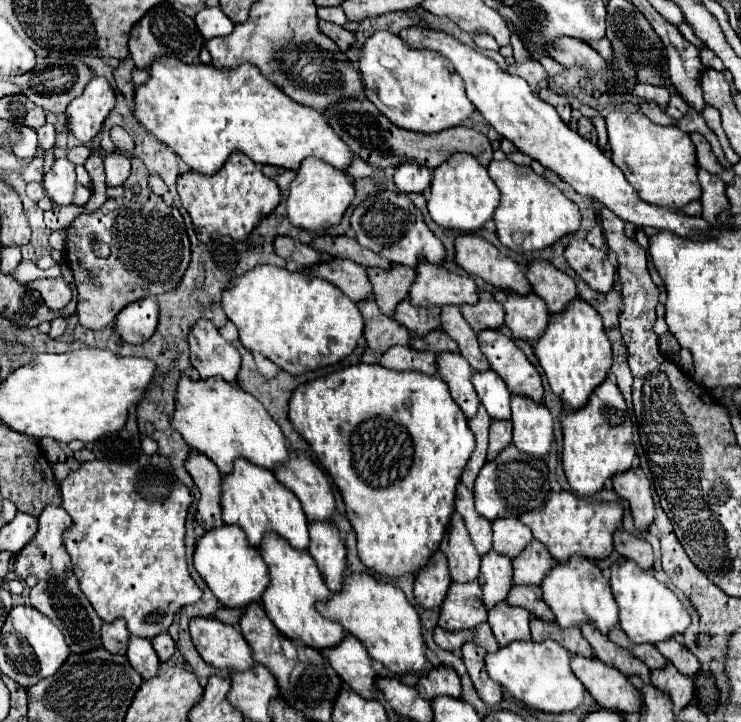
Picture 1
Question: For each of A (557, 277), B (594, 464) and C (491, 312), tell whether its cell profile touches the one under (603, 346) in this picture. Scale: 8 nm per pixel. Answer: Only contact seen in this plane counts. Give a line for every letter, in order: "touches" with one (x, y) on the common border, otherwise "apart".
A: touches (565, 307)
B: touches (588, 397)
C: apart

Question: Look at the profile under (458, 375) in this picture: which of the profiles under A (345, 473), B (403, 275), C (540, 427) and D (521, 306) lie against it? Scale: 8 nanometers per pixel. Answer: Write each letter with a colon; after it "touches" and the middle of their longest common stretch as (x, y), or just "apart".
A: touches (452, 396)
B: apart
C: apart
D: apart

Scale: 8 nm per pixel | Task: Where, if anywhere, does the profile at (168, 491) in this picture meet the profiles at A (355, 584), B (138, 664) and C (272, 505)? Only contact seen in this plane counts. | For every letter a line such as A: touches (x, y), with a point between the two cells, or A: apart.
A: apart
B: touches (141, 637)
C: apart

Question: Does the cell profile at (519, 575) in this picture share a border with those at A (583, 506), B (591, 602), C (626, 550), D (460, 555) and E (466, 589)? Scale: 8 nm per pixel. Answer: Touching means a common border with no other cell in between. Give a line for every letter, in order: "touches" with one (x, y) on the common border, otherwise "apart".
A: touches (546, 547)
B: touches (547, 573)
C: apart
D: apart
E: apart

